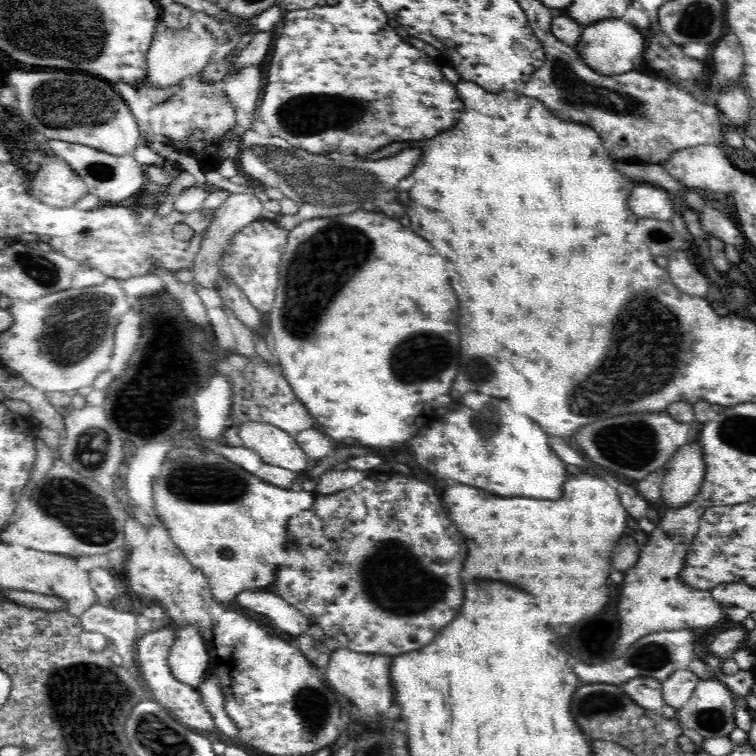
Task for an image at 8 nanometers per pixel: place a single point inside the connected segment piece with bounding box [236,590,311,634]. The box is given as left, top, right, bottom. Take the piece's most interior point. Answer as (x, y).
(287, 618)

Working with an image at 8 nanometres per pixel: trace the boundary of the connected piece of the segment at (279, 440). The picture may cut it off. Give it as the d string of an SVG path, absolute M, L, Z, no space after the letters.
M258 421L240 423L238 426L243 446L252 448L264 464L282 466L288 470L304 470L308 459L294 436L274 424Z

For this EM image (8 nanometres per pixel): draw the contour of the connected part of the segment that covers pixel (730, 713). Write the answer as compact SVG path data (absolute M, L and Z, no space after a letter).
M713 675L700 680L684 707L677 710L680 725L696 730L702 738L729 736L737 727L737 698L728 686Z

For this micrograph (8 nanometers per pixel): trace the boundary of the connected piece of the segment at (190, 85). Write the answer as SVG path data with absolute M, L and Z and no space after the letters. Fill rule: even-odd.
M184 78L180 82L168 86L165 89L169 95L167 101L161 104L155 104L149 110L149 131L168 138L168 140L180 140L180 146L175 149L192 156L202 168L202 172L212 172L217 170L222 163L220 157L220 144L224 140L224 134L236 126L240 119L234 105L230 103L227 96L216 96L214 85L205 82L202 78L199 80L193 78ZM201 128L205 133L201 139L190 139L192 130Z

